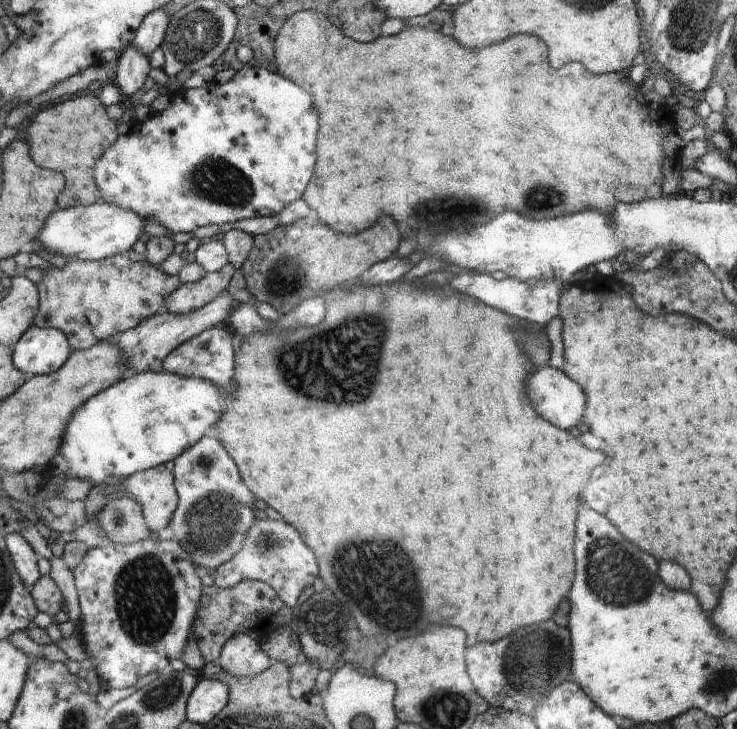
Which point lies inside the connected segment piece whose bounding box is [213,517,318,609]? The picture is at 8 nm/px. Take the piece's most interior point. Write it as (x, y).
(275, 553)

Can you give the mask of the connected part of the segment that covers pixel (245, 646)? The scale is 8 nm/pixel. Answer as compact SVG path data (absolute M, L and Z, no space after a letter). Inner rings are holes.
M248 633L231 636L221 650L219 662L225 673L239 677L256 677L273 664L269 655L263 648L258 648Z

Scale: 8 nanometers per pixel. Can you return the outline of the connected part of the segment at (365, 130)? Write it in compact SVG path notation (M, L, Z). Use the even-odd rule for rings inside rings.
M304 10L290 16L285 21L284 28L278 33L276 61L277 72L283 76L286 74L286 78L288 76L294 78L294 82L298 82L300 86L306 86L306 90L314 94L318 110L322 110L322 134L318 134L318 174L314 174L314 182L310 182L310 190L306 190L306 198L303 199L311 208L312 215L333 227L338 233L347 235L361 233L376 224L380 216L390 214L392 218L398 218L398 222L400 220L408 222L414 232L430 237L428 234L446 234L466 222L472 224L472 210L474 210L473 222L485 224L504 210L514 210L528 218L570 216L584 208L606 210L610 214L618 198L620 202L630 204L662 196L662 160L664 160L662 138L675 126L671 107L662 104L654 108L650 102L640 102L638 98L634 98L634 86L622 74L596 76L590 70L586 70L580 62L570 62L570 66L552 70L548 64L546 44L536 36L516 34L510 36L506 42L498 42L494 48L490 46L484 50L468 50L460 46L454 38L412 26L402 30L398 36L382 36L378 38L378 42L360 44L356 40L346 38L321 11Z

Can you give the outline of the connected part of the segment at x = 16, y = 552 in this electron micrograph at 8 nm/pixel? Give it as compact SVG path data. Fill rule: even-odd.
M12 533L7 536L7 544L17 563L18 572L24 580L24 584L32 591L43 577L40 574L40 556L34 546L28 542L22 533Z

